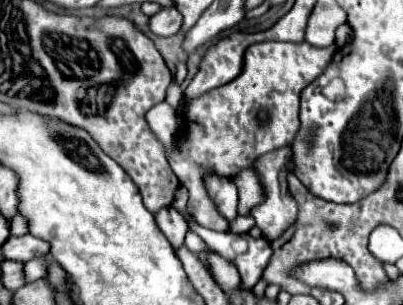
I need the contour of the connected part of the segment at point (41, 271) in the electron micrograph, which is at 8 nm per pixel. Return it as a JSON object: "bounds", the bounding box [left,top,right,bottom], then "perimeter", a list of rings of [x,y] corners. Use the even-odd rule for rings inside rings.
{"bounds":[25,258,49,282],"perimeter":[[[37,258],[37,260],[29,260],[25,264],[25,276],[27,276],[27,282],[33,282],[39,279],[43,279],[47,276],[47,267],[49,262],[45,258]]]}

